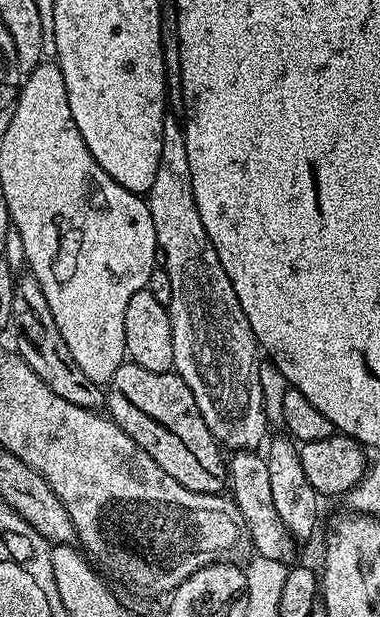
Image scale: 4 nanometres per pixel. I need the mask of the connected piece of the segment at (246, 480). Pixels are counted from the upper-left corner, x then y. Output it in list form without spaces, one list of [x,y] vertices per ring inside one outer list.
[[[251,450],[236,451],[227,462],[227,486],[230,491],[233,489],[231,497],[237,511],[241,513],[252,549],[267,560],[292,563],[295,540],[287,532],[283,520],[279,520],[279,512],[275,512],[275,503],[271,497],[271,480],[264,457]]]

